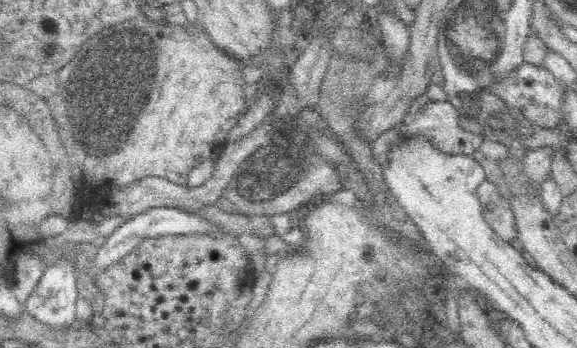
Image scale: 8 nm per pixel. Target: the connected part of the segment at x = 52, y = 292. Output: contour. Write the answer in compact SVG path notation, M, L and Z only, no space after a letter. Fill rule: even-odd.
M60 258L50 266L44 276L40 278L36 290L32 292L29 300L24 302L24 311L36 319L40 328L48 326L52 330L59 331L70 328L76 322L76 303L79 293L76 284L76 269L74 261L68 258Z

